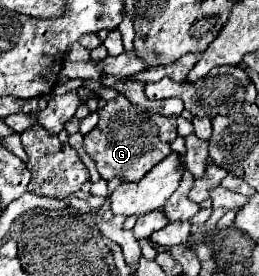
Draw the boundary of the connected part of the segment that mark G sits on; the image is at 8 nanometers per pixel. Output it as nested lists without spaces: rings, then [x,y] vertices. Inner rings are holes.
[[[122,93],[114,99],[110,99],[106,103],[106,107],[98,111],[98,115],[100,115],[100,121],[98,121],[96,129],[90,131],[88,135],[84,135],[84,149],[94,159],[102,179],[120,177],[122,181],[140,181],[156,163],[160,163],[172,151],[170,143],[178,137],[176,117],[164,117],[164,115],[156,115],[156,113],[146,113],[146,109],[134,109],[134,105],[130,105],[130,101],[126,97],[122,97]]]

